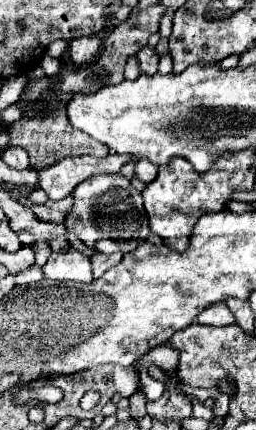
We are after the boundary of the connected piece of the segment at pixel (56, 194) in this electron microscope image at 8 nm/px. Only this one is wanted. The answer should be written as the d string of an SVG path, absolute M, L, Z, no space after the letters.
M107 155L103 159L97 157L65 157L55 165L49 165L45 169L39 171L39 187L49 195L51 201L59 201L65 199L81 181L85 181L91 175L99 175L99 173L119 173L121 165L129 161L129 155Z

